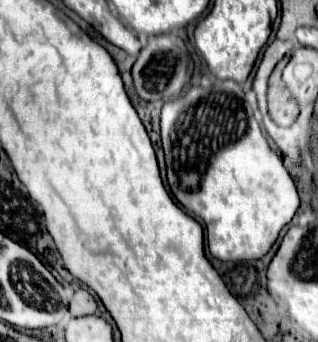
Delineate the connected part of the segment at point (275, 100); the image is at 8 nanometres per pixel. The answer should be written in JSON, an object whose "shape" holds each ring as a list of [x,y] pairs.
{"shape":[[[277,65],[269,77],[269,105],[273,121],[281,127],[289,127],[297,119],[297,105],[291,103],[291,93],[281,79],[283,67],[285,65]]]}

